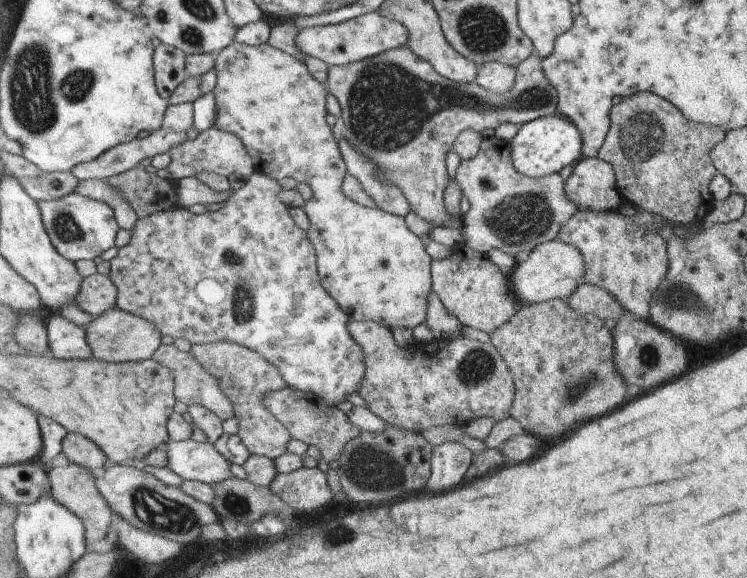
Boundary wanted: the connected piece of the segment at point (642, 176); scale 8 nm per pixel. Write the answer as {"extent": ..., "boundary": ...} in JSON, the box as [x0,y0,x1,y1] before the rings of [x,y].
{"extent":[599,92,725,226],"boundary":[[[639,92],[637,98],[623,97],[619,104],[612,106],[610,119],[610,130],[599,157],[611,163],[611,152],[615,150],[617,160],[612,166],[616,171],[620,193],[633,203],[633,206],[661,214],[665,220],[677,226],[701,223],[714,204],[709,185],[717,173],[711,163],[709,152],[721,138],[725,137],[725,132],[711,126],[689,122],[679,108],[675,108],[665,98],[659,98],[649,92]]]}

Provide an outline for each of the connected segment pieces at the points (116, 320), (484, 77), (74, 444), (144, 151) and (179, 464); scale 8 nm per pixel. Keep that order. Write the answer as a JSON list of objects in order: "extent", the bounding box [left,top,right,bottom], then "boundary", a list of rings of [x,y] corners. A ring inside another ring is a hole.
[{"extent":[86,308,163,363],"boundary":[[[113,308],[96,317],[86,328],[88,341],[94,352],[93,358],[110,363],[139,363],[153,358],[162,345],[163,334],[154,322],[124,311]]]},{"extent":[477,61,517,94],"boundary":[[[498,61],[487,62],[479,66],[479,78],[477,83],[485,90],[495,94],[505,94],[513,90],[517,76],[517,69]]]},{"extent":[64,432,111,469],"boundary":[[[70,432],[66,436],[64,454],[70,463],[75,463],[88,469],[105,469],[111,464],[111,460],[98,443],[79,433]]]},{"extent":[71,103,195,181],"boundary":[[[192,103],[169,105],[169,108],[166,110],[165,120],[156,131],[153,131],[151,134],[139,136],[131,142],[117,145],[88,163],[79,163],[71,170],[71,173],[80,181],[97,179],[105,181],[108,178],[119,176],[128,170],[134,169],[145,158],[151,159],[153,156],[157,156],[157,154],[169,152],[171,148],[181,146],[183,142],[187,142],[189,140],[187,132],[193,128],[193,118],[195,116],[193,116]]]},{"extent":[163,438,233,485],"boundary":[[[169,438],[163,448],[167,466],[187,481],[214,485],[233,477],[231,463],[209,441],[202,443]]]}]

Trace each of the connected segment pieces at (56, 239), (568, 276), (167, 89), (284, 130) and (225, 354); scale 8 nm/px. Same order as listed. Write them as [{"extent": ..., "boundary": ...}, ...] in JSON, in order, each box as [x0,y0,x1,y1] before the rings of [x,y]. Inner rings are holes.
[{"extent":[37,191,120,262],"boundary":[[[77,191],[57,200],[37,202],[51,240],[65,258],[73,262],[95,260],[115,246],[120,226],[115,209],[107,202],[83,196]]]},{"extent":[511,239,586,303],"boundary":[[[559,239],[544,243],[531,253],[525,262],[517,264],[511,280],[511,288],[521,302],[543,303],[549,300],[568,300],[585,276],[586,258],[579,247]]]},{"extent":[154,44,188,101],"boundary":[[[159,44],[154,52],[154,67],[158,93],[167,101],[188,78],[188,55],[175,45]]]},{"extent":[213,42,434,329],"boundary":[[[234,42],[217,56],[215,69],[218,71],[218,84],[214,96],[218,113],[213,126],[241,138],[254,160],[255,170],[266,173],[275,180],[290,177],[298,183],[309,185],[312,195],[304,201],[301,208],[305,210],[305,214],[309,214],[311,220],[308,234],[318,255],[318,270],[323,288],[335,298],[335,302],[350,319],[374,321],[389,329],[412,329],[421,323],[427,323],[429,294],[434,291],[434,260],[425,250],[426,246],[421,238],[411,232],[406,218],[363,206],[343,194],[343,184],[349,173],[340,144],[335,140],[331,126],[327,124],[329,90],[325,83],[313,78],[304,62],[268,43],[250,46]]]},{"extent":[189,342,289,459],"boundary":[[[215,342],[215,344],[191,344],[189,350],[197,356],[197,362],[204,366],[217,380],[230,398],[239,424],[238,435],[252,455],[263,455],[272,459],[287,454],[289,432],[285,425],[266,407],[268,393],[277,393],[289,386],[280,370],[273,366],[263,354],[237,344],[237,342]]]}]

